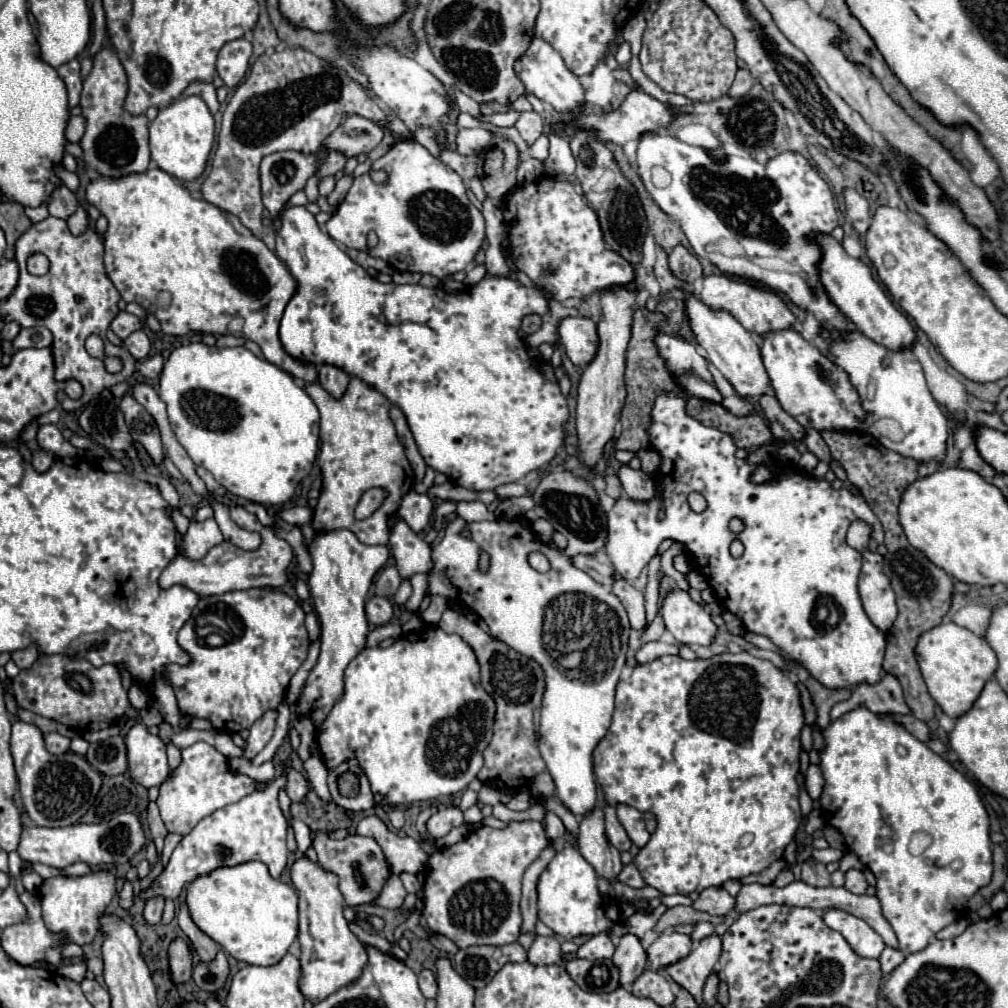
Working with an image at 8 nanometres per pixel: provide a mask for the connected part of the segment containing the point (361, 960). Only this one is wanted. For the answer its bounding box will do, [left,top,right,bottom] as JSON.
[292,858,366,1002]

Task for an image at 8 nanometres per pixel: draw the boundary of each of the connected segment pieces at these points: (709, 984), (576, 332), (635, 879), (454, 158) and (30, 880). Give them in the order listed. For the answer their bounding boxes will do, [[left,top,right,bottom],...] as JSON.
[[704,972,720,1006],[558,316,598,366],[618,864,644,888],[440,148,486,202],[22,870,42,892]]

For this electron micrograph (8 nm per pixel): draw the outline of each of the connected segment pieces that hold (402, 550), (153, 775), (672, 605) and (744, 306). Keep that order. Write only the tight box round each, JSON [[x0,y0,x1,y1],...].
[[390,520,432,580],[124,722,170,788],[660,590,718,646],[700,274,794,334]]

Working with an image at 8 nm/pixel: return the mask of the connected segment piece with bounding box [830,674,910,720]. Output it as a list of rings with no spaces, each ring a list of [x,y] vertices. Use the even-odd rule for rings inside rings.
[[[886,674],[878,684],[860,684],[852,692],[850,700],[840,702],[832,708],[830,718],[836,720],[860,706],[878,714],[910,714],[910,708],[906,706],[902,696],[902,686],[892,674]]]

